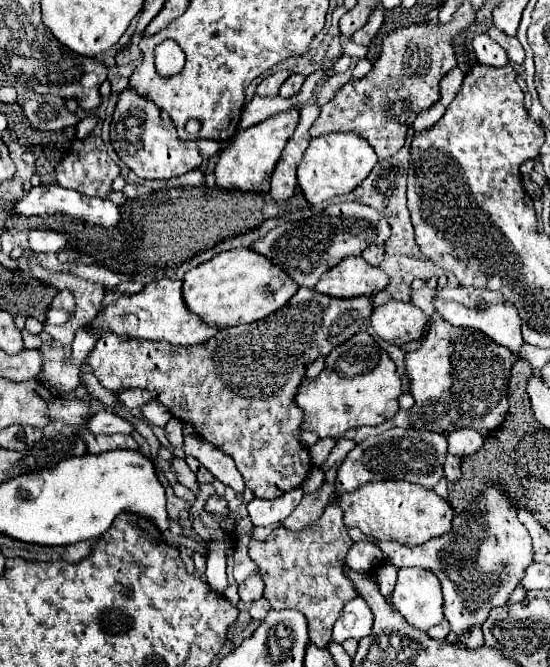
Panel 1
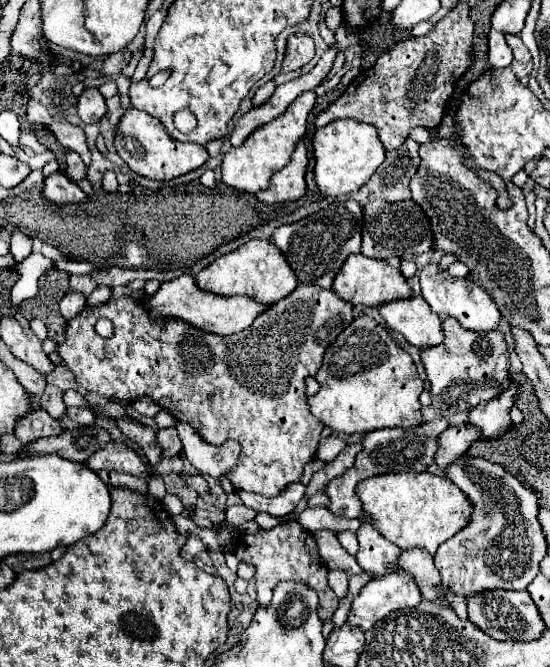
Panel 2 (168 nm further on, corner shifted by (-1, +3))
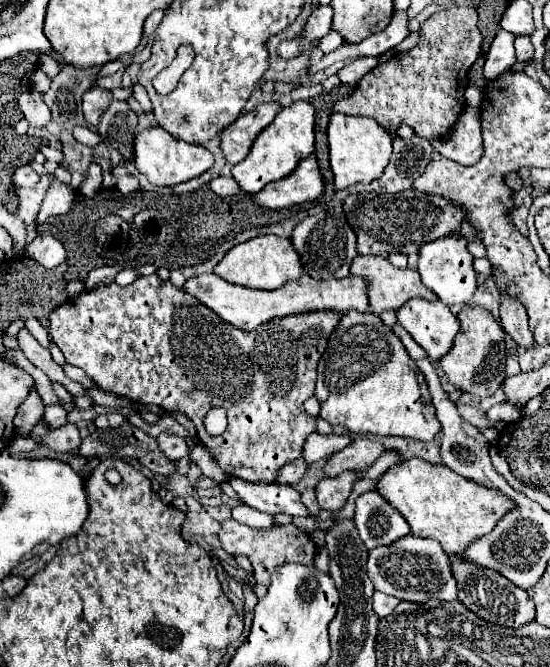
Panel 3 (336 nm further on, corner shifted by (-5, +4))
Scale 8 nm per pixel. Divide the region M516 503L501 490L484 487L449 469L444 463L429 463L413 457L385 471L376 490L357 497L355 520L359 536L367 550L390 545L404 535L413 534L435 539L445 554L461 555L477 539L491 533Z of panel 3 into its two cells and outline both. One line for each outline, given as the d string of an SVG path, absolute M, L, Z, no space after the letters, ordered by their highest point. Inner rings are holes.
M420 457L402 460L402 463L385 471L379 478L376 491L381 492L381 495L400 511L402 517L405 517L411 526L411 534L435 539L448 556L461 555L474 541L491 533L498 521L516 507L516 503L509 499L509 496L503 495L501 490L484 487L472 479L458 475L444 463L429 463Z
M376 490L366 491L357 497L352 519L367 550L388 546L411 534L411 526L405 517Z

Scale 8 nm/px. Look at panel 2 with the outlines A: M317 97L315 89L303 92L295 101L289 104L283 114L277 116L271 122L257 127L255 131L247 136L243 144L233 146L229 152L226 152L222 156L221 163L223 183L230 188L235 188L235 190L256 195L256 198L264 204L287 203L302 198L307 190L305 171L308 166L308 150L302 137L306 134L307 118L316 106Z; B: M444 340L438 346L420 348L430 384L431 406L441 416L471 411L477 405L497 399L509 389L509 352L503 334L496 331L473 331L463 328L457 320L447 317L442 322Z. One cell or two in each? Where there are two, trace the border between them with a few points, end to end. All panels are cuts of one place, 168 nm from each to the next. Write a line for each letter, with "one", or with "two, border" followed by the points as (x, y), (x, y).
A: two, border (301, 139), (294, 144), (286, 164), (270, 178), (266, 188), (259, 191), (256, 195)
B: one

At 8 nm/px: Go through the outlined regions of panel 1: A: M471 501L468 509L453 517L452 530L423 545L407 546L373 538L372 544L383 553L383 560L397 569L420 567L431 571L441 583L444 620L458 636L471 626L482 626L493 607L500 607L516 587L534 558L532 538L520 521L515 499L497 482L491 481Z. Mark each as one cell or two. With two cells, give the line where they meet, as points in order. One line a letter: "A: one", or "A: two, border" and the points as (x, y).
A: one

